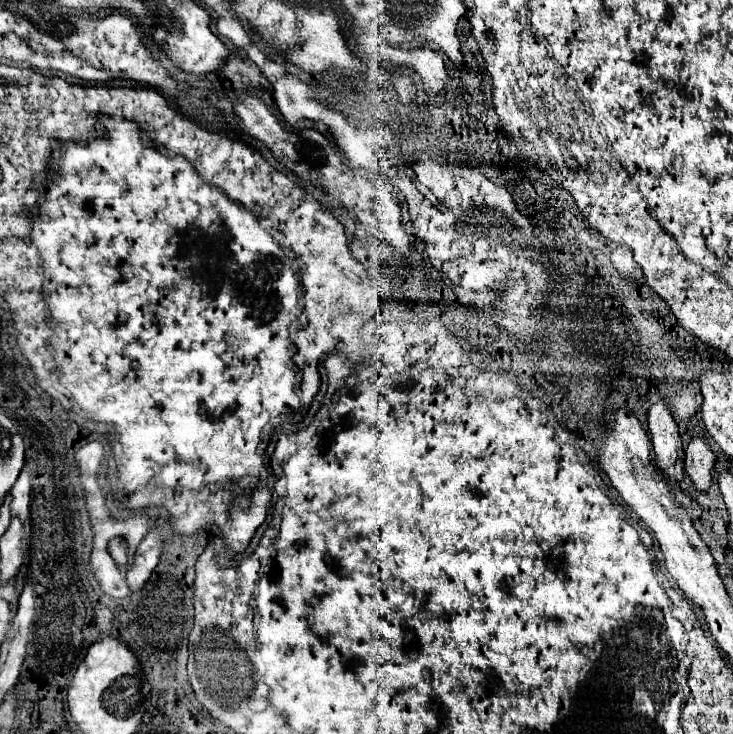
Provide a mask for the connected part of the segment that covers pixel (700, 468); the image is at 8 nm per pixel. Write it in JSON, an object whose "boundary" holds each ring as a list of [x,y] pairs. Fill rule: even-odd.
{"boundary":[[[691,438],[689,446],[685,448],[685,472],[693,480],[695,488],[705,492],[713,478],[713,466],[715,466],[715,454],[707,446],[703,438]]]}

